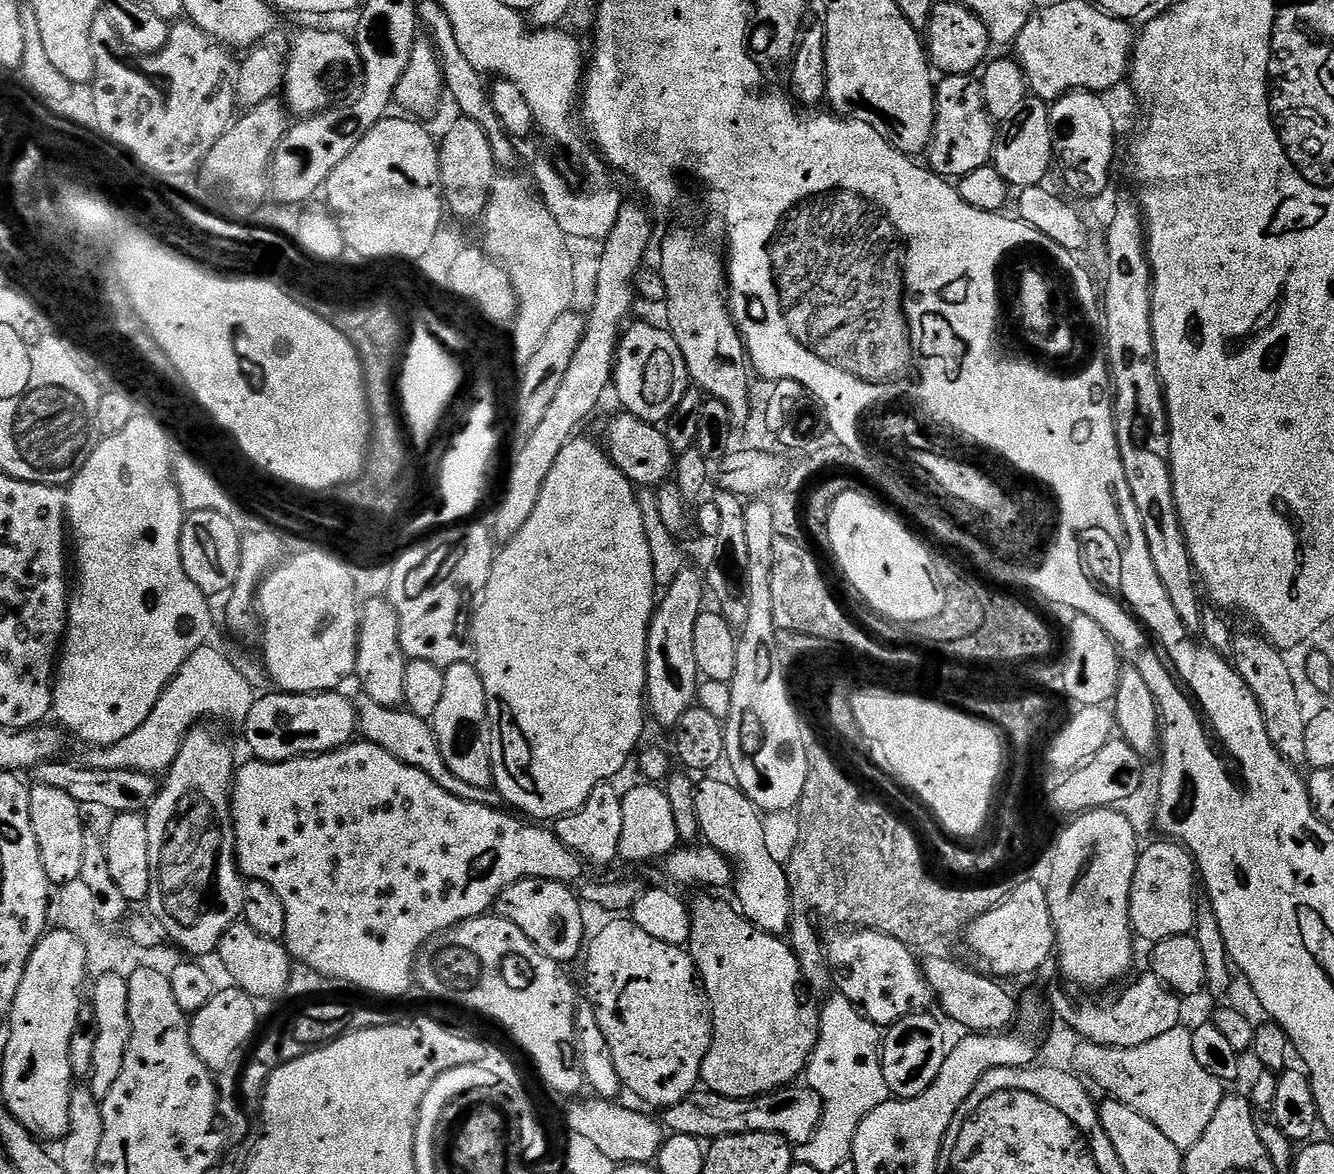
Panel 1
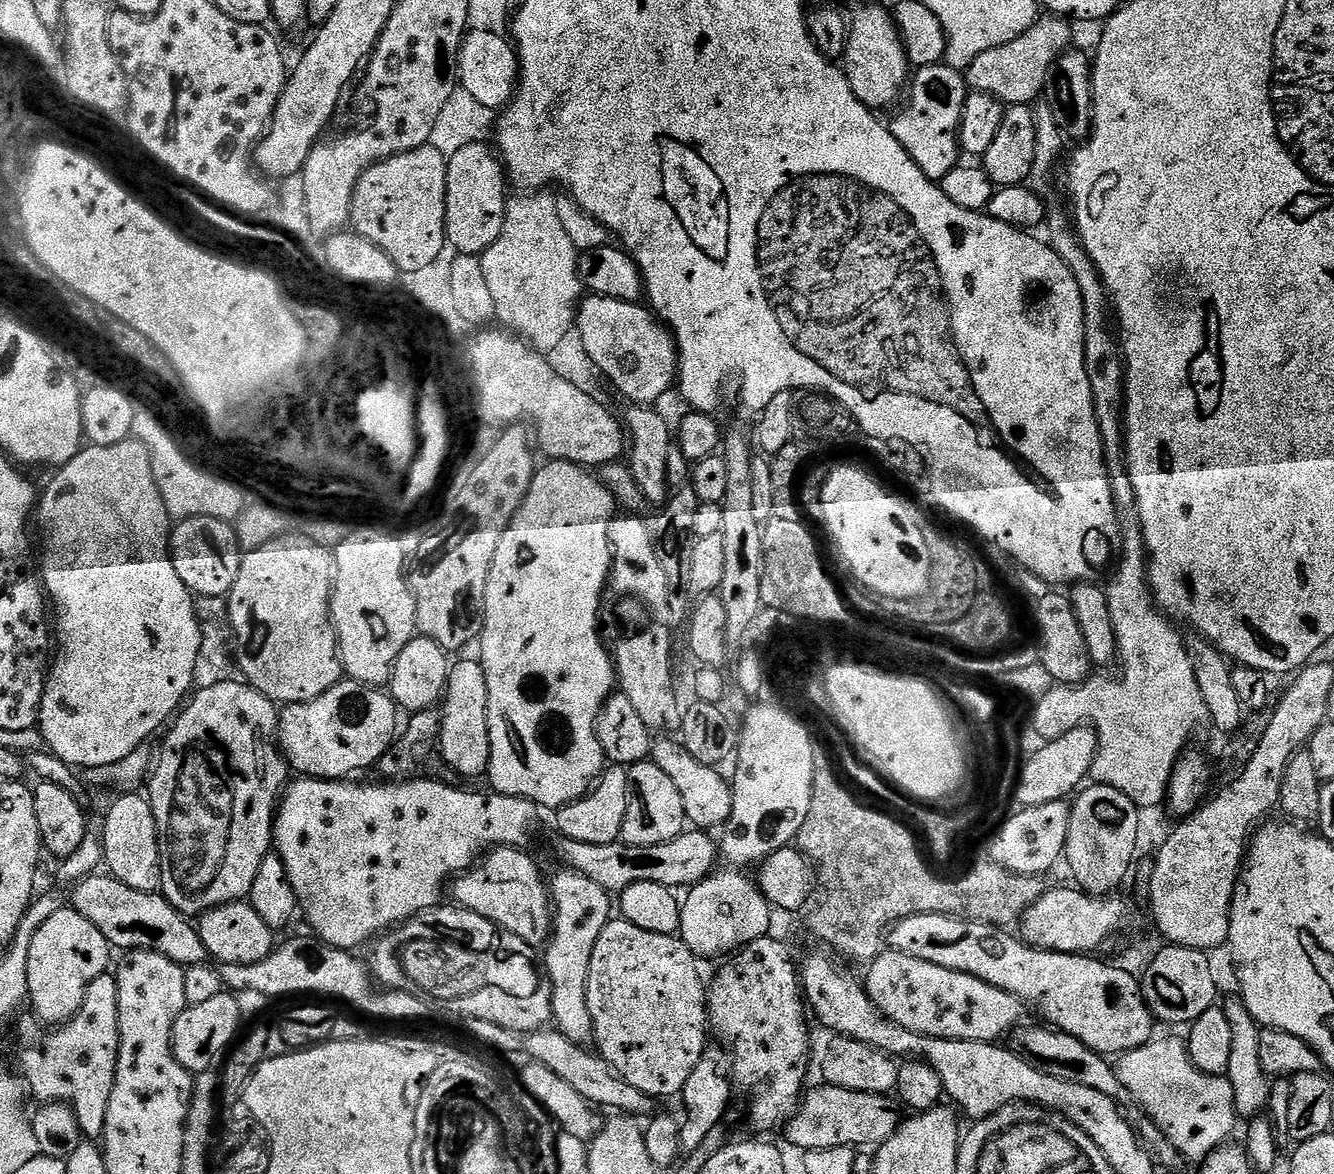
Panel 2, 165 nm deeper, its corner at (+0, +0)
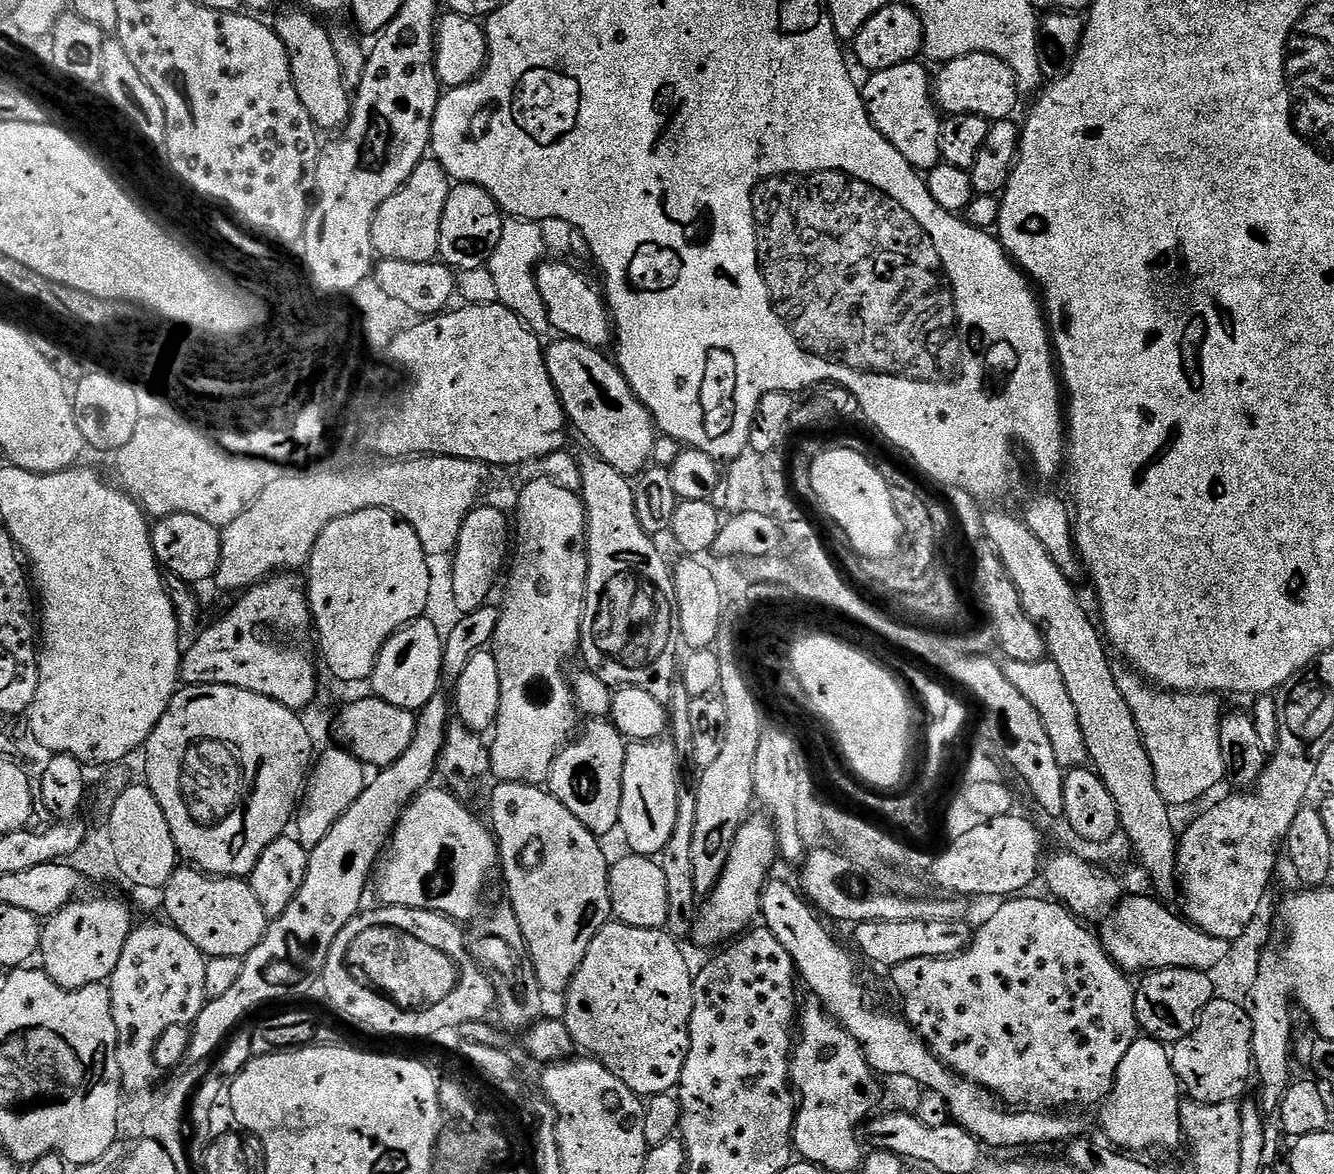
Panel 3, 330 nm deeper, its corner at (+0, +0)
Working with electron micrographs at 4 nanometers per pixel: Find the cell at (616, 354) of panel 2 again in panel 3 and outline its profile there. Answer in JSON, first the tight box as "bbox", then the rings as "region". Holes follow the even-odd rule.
{"bbox":[536,262,614,350],"region":[[[549,262],[541,263],[536,269],[536,281],[538,282],[538,290],[542,294],[542,302],[546,302],[546,310],[548,311],[548,322],[553,329],[557,328],[560,331],[561,337],[569,340],[577,340],[583,344],[588,344],[591,348],[601,350],[607,349],[614,340],[614,328],[610,323],[610,313],[608,305],[601,293],[596,292],[588,285],[588,280],[580,272],[575,272],[568,264],[548,264]]]}

